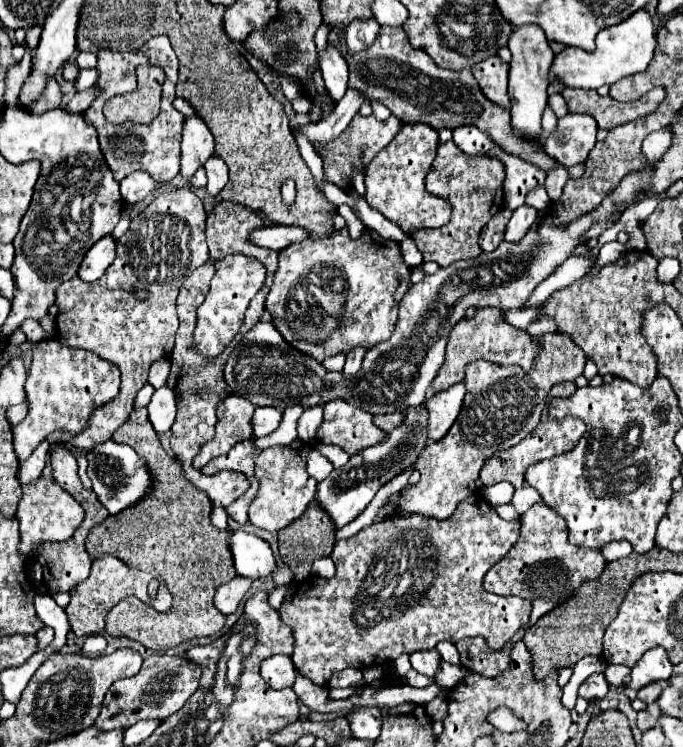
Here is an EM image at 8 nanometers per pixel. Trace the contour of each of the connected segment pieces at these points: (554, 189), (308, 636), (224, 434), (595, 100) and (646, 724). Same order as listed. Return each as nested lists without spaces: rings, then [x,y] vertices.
[[[559,167],[559,169],[553,169],[547,173],[545,189],[547,189],[547,195],[551,201],[557,201],[561,197],[561,191],[563,191],[563,185],[567,179],[569,179],[569,173],[565,167]]]
[[[473,493],[465,501],[461,501],[461,505],[457,505],[455,513],[449,519],[445,519],[445,521],[439,521],[439,519],[433,519],[433,517],[425,517],[425,515],[401,515],[401,517],[395,517],[391,521],[385,519],[385,521],[373,523],[373,525],[361,529],[357,535],[353,535],[349,539],[341,539],[335,545],[333,553],[331,553],[331,559],[335,561],[335,567],[337,567],[335,577],[331,577],[331,579],[323,579],[323,577],[307,577],[307,579],[303,579],[297,585],[297,589],[295,589],[293,601],[291,603],[283,603],[281,609],[279,609],[281,621],[285,621],[285,625],[289,625],[293,629],[295,651],[293,651],[291,659],[293,659],[297,671],[301,671],[305,677],[309,677],[315,685],[327,685],[329,677],[335,671],[343,671],[347,667],[365,669],[365,667],[383,663],[383,659],[385,659],[385,663],[391,663],[401,653],[411,653],[413,649],[433,649],[439,641],[457,643],[463,637],[485,637],[489,649],[493,649],[493,651],[501,649],[529,621],[531,605],[529,605],[527,599],[521,599],[521,597],[503,597],[503,595],[487,593],[481,587],[481,581],[483,581],[487,569],[493,567],[493,563],[497,563],[515,545],[517,539],[519,539],[519,521],[505,521],[505,519],[501,519],[497,515],[497,511],[479,493]]]
[[[237,395],[225,397],[225,401],[221,401],[217,407],[215,439],[201,447],[201,451],[193,459],[193,467],[201,469],[213,457],[229,453],[229,449],[237,445],[237,441],[253,439],[253,425],[251,425],[253,411],[255,407],[243,397]]]
[[[563,89],[561,95],[567,101],[567,107],[571,113],[587,113],[597,119],[599,129],[613,129],[617,125],[629,123],[637,117],[649,115],[657,109],[657,105],[665,99],[663,89],[653,89],[645,97],[631,101],[631,103],[621,103],[615,101],[613,97],[601,97],[597,91],[585,91],[585,89]]]
[[[647,709],[637,713],[637,727],[639,727],[641,731],[647,731],[647,729],[651,729],[651,727],[655,727],[655,725],[657,725],[657,719],[655,719]]]

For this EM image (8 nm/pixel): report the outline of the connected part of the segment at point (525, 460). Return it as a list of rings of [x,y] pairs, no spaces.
[[[543,415],[537,429],[533,433],[529,433],[521,443],[517,443],[511,449],[497,451],[497,453],[493,453],[493,457],[489,457],[489,461],[485,461],[485,465],[481,469],[483,485],[495,485],[501,481],[509,481],[515,489],[521,489],[525,483],[525,469],[529,465],[543,461],[543,459],[549,459],[549,457],[555,457],[559,453],[571,451],[577,445],[577,441],[581,439],[581,433],[585,433],[585,431],[586,425],[583,425],[583,421],[580,419],[566,417],[562,423],[555,423],[555,421],[549,421],[547,415]]]

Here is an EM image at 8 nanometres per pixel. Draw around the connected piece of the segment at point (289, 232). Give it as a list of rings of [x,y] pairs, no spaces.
[[[271,225],[271,227],[263,227],[251,233],[251,241],[259,247],[267,247],[273,251],[281,251],[291,243],[297,241],[305,241],[309,239],[309,231],[301,229],[301,227],[293,227],[293,225]]]

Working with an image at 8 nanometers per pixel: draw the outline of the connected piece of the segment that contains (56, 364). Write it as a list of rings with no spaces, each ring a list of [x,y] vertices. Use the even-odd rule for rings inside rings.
[[[45,339],[33,345],[33,363],[27,375],[25,393],[29,401],[29,415],[23,423],[13,427],[13,447],[19,461],[25,461],[35,447],[55,429],[81,433],[89,413],[97,405],[109,403],[119,391],[119,369],[97,357],[95,353],[61,345],[57,339]]]

